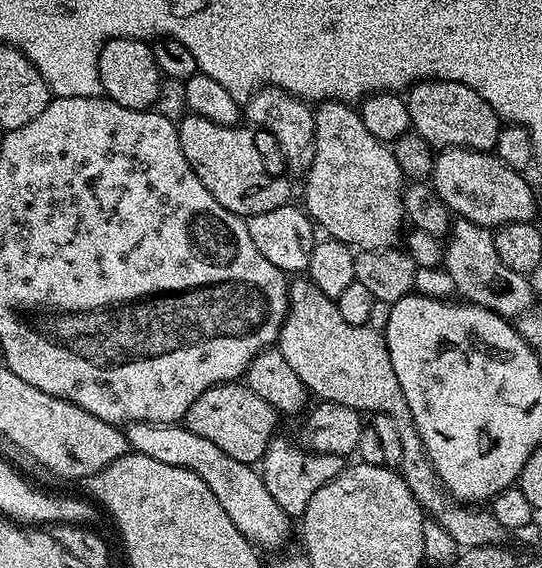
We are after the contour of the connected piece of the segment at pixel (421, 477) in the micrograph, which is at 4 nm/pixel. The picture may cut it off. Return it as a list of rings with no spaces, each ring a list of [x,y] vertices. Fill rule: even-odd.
[[[295,277],[289,287],[290,303],[286,309],[286,319],[282,321],[278,333],[276,348],[284,356],[284,360],[288,360],[292,372],[300,376],[307,391],[313,397],[315,394],[315,399],[344,404],[344,408],[352,408],[370,416],[392,416],[400,432],[402,479],[408,484],[412,496],[416,496],[423,511],[431,519],[434,517],[438,521],[439,528],[458,548],[471,550],[477,546],[509,543],[511,531],[506,530],[504,524],[500,524],[500,520],[496,520],[489,509],[455,504],[443,490],[442,483],[438,481],[428,460],[424,442],[420,440],[420,432],[416,432],[412,408],[408,408],[408,400],[404,400],[404,388],[400,388],[400,380],[396,380],[396,368],[392,368],[392,356],[388,356],[385,337],[369,324],[348,324],[348,320],[340,316],[337,301],[324,296],[324,292],[320,292],[320,288],[316,288],[309,277]]]

